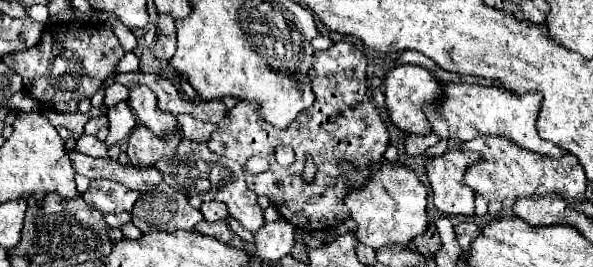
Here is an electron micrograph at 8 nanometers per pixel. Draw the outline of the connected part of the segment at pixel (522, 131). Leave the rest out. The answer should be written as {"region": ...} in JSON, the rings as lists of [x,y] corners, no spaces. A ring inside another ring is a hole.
{"region":[[[447,84],[445,86],[445,100],[441,104],[441,110],[427,108],[427,120],[431,122],[433,134],[437,134],[443,140],[451,140],[455,144],[463,144],[467,140],[477,138],[479,134],[495,134],[509,138],[517,146],[543,154],[543,156],[565,156],[567,150],[539,138],[537,134],[537,116],[543,104],[543,96],[539,92],[529,94],[513,94],[501,88],[487,88],[477,84]]]}

